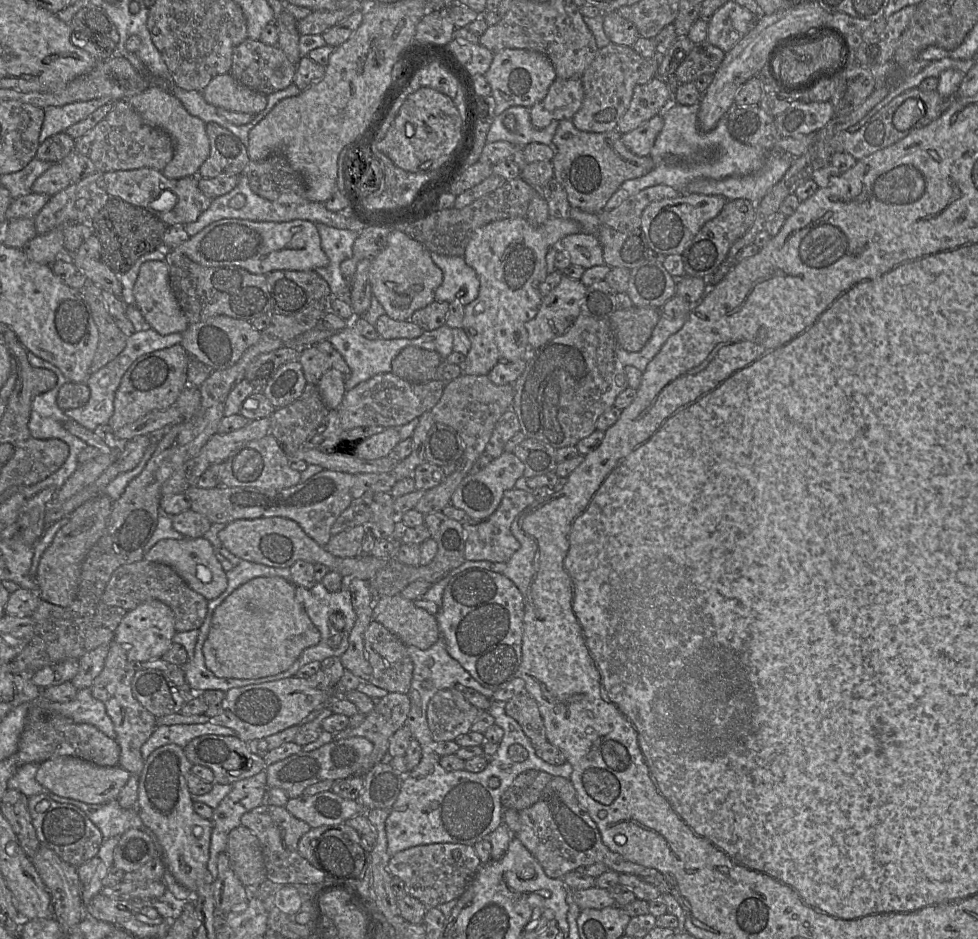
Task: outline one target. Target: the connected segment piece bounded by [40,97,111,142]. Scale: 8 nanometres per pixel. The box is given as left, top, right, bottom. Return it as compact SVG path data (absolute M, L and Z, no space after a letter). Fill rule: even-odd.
M108 97L85 102L74 102L64 106L50 106L44 109L44 121L40 133L40 142L50 136L65 132L73 124L87 118L99 107L111 102Z

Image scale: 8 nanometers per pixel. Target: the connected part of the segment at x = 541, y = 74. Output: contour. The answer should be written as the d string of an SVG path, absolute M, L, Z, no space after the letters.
M504 49L494 54L493 61L484 74L492 89L496 115L512 106L532 107L543 100L557 74L549 58L539 52L526 49Z

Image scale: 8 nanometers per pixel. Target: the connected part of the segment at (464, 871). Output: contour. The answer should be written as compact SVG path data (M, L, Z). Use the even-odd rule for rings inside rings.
M437 843L411 847L394 854L388 870L392 878L401 879L408 895L422 902L427 908L457 901L467 890L482 863L473 846Z

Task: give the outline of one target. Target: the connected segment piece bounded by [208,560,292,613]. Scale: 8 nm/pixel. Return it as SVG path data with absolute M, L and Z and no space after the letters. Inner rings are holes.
M242 560L231 570L226 571L226 575L228 580L227 589L216 601L209 604L208 613L212 613L214 608L219 606L222 601L234 590L254 578L279 576L288 580L289 582L292 582L289 568L272 567L246 560Z

